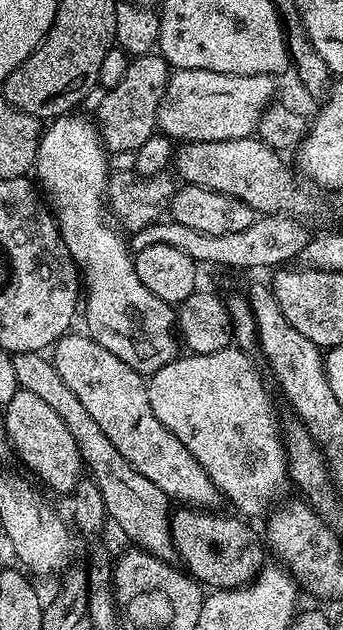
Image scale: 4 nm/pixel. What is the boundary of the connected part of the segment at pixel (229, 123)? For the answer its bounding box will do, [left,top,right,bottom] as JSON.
[157,69,274,142]

